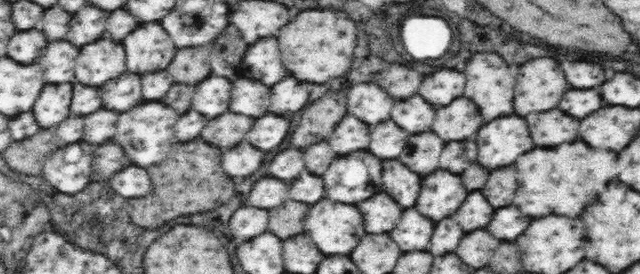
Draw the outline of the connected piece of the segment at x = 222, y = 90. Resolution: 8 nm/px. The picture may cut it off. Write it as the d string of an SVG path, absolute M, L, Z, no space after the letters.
M208 77L204 79L194 93L192 107L208 117L218 117L228 111L230 105L232 83L224 77Z

